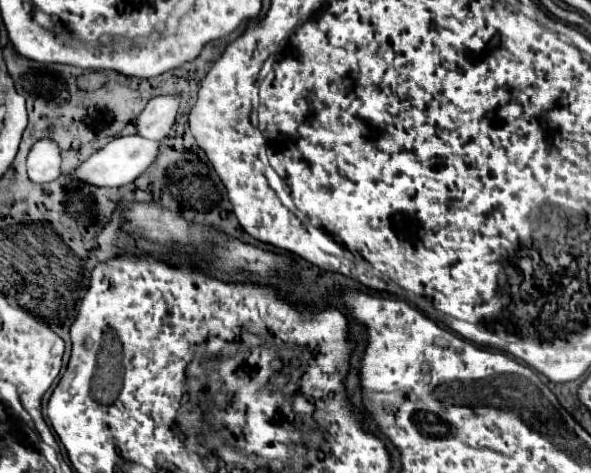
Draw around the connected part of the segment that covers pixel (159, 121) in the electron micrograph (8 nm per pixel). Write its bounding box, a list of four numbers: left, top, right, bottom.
[137,95,181,141]

